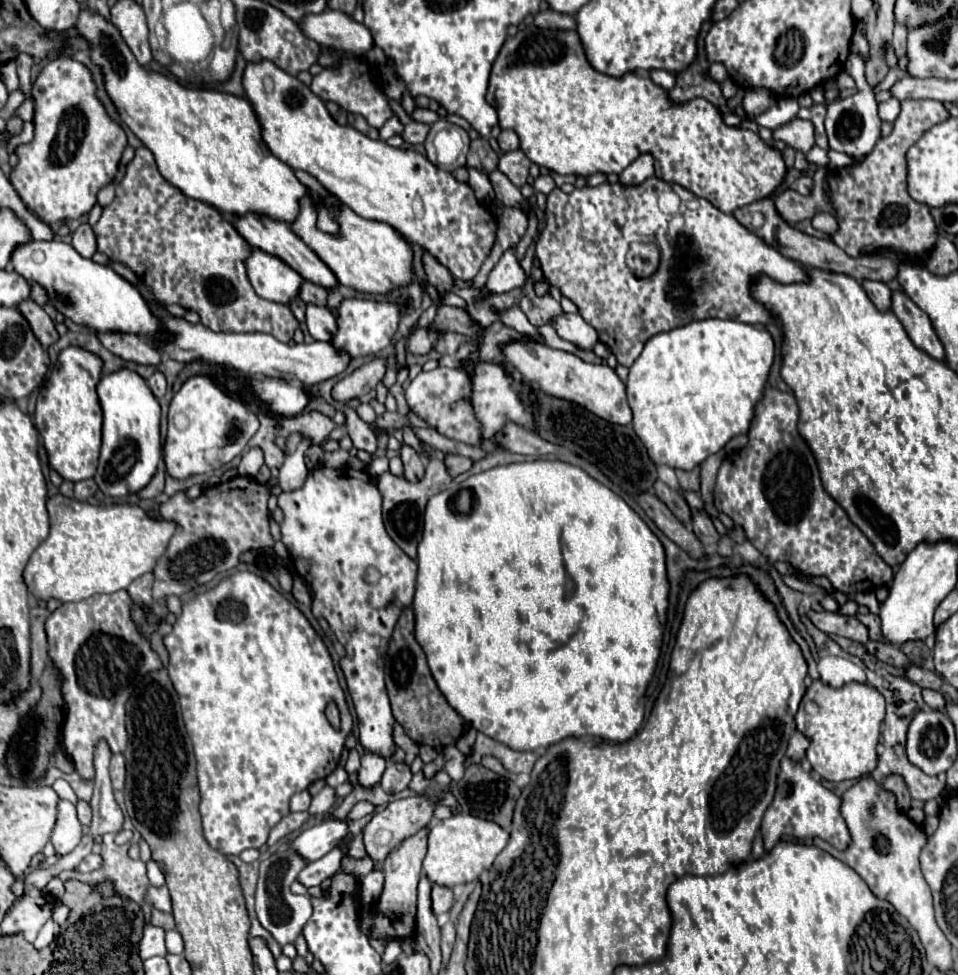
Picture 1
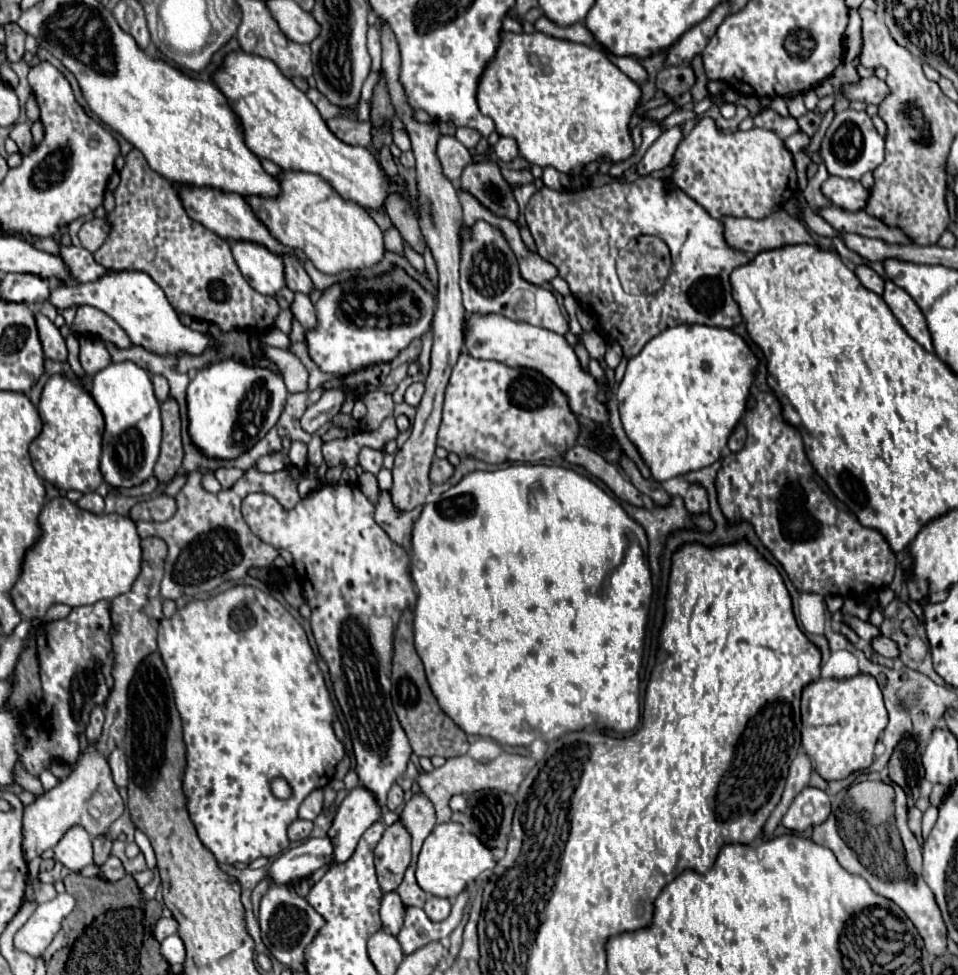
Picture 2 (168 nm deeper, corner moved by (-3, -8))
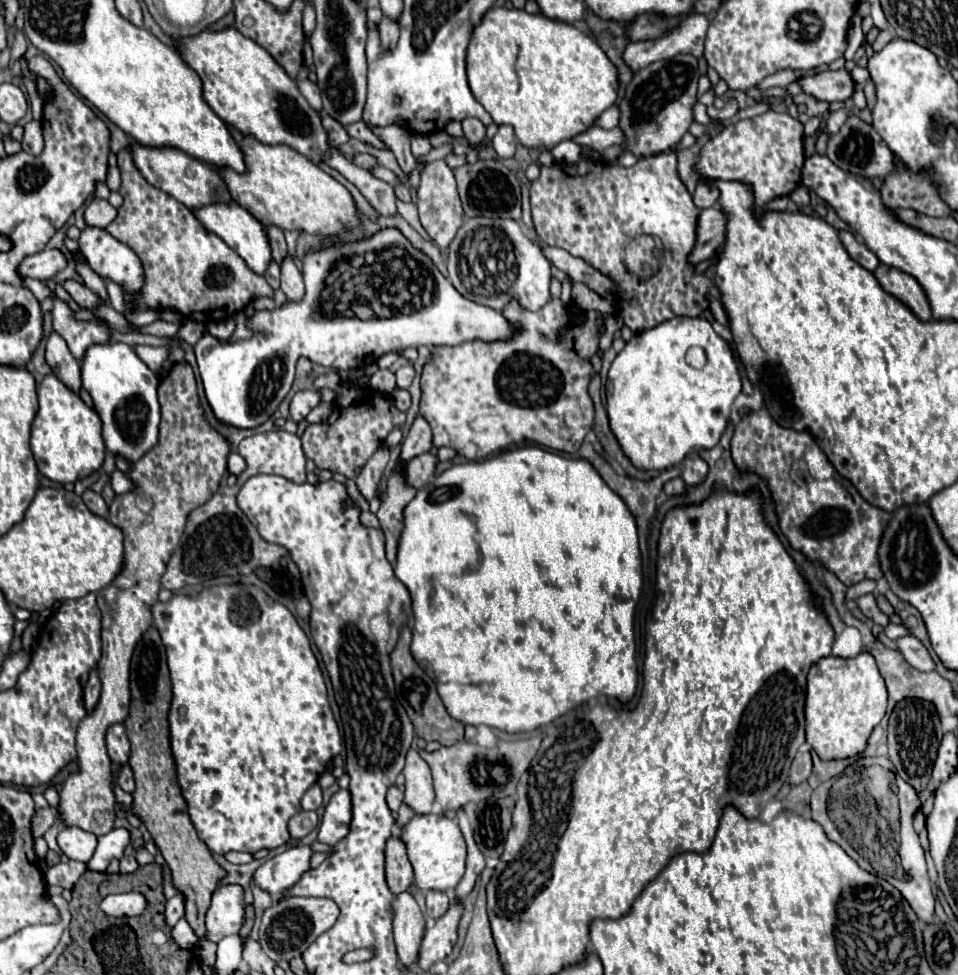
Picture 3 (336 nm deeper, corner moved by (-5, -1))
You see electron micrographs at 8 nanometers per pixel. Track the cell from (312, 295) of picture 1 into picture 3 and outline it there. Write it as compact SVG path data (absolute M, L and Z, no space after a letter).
M264 226L266 234L268 234L268 242L270 242L270 248L272 248L272 258L274 262L282 262L284 256L286 256L286 240L284 240L284 234L278 226Z

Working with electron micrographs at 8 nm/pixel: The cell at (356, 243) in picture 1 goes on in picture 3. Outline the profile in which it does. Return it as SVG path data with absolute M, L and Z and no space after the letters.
M244 134L238 148L244 156L246 172L238 174L228 166L214 166L214 170L226 182L232 200L262 224L276 224L284 230L306 230L322 236L332 236L344 226L350 228L358 224L352 194L332 176L322 172L310 158L286 144L262 144L250 134Z

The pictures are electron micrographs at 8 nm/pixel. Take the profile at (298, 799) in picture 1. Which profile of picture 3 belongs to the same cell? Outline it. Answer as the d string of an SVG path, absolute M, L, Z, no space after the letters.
M318 784L310 786L302 798L302 808L304 810L318 810L322 804L322 790Z

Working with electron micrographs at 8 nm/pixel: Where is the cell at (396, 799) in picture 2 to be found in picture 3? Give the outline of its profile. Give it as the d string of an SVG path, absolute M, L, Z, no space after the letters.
M392 786L390 790L388 790L388 796L386 796L386 802L388 802L388 808L392 810L392 812L396 812L398 808L400 808L400 804L402 804L402 800L404 800L404 794L396 788L396 786Z

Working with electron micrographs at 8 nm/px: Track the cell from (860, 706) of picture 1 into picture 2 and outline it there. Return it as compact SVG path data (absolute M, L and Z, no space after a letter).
M858 675L852 679L818 679L802 693L802 747L814 761L814 769L826 781L840 781L856 771L864 771L874 761L874 747L888 725L888 713L882 701L882 691L874 677Z

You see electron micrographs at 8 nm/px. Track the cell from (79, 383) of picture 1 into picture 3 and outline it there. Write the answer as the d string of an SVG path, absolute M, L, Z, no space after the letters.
M48 374L38 388L38 412L32 424L32 454L38 470L52 482L76 482L90 476L104 462L102 422L78 394L68 390L56 376Z

